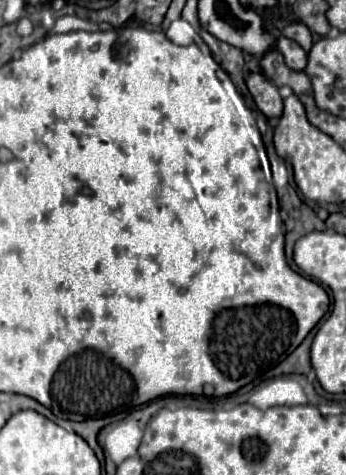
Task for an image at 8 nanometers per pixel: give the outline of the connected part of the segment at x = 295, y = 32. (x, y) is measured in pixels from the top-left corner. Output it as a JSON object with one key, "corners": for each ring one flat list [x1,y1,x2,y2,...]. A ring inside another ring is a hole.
{"corners":[[287,25,283,31,281,31,285,37,297,41,305,51,311,49,313,45,313,37,311,37,311,31,305,27,305,25]]}

